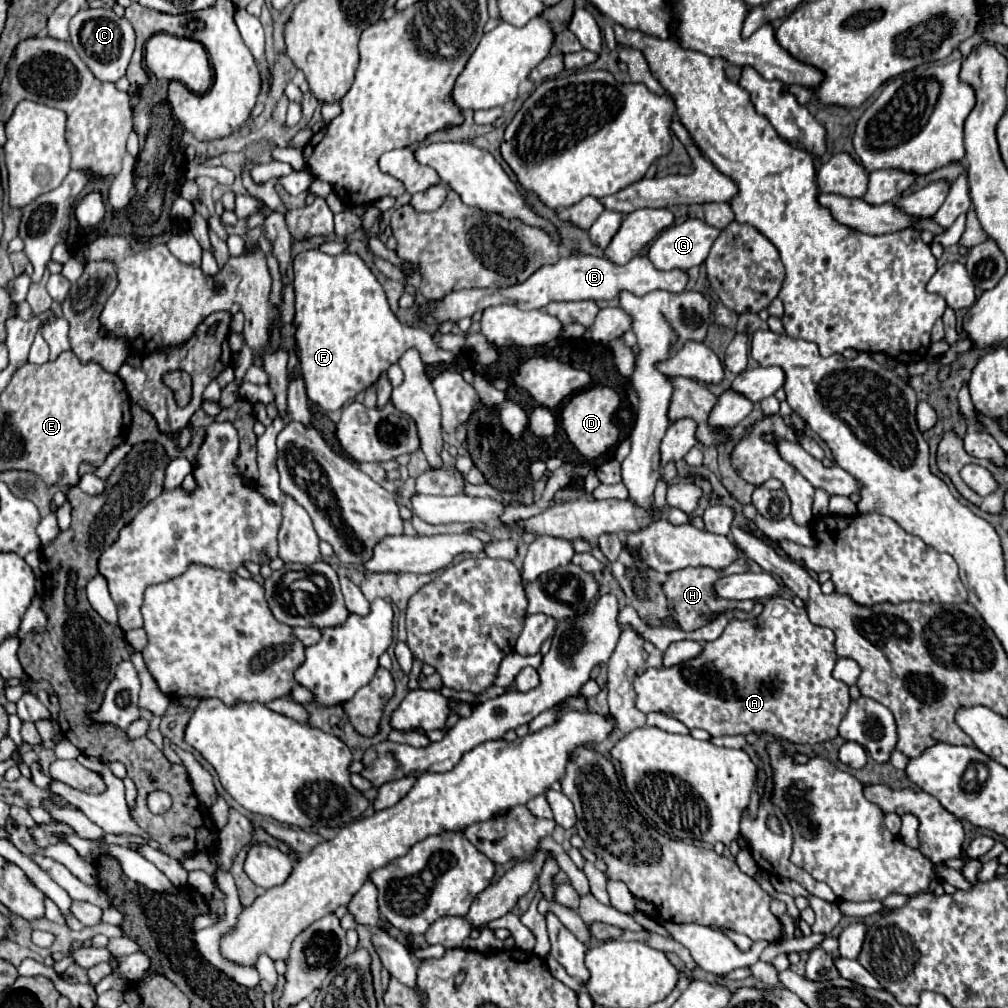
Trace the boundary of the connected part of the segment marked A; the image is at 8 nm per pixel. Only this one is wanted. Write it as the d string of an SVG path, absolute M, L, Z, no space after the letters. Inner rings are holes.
M772 597L768 599L764 611L754 617L754 619L732 619L726 629L722 631L722 635L714 641L708 641L702 645L702 653L696 659L688 659L688 663L680 663L674 667L660 667L660 669L646 669L642 675L638 675L634 679L634 689L638 693L638 701L636 707L642 713L650 713L650 711L658 711L670 717L680 719L686 727L690 729L704 729L708 731L712 737L722 737L722 735L748 735L748 733L758 733L758 735L772 735L784 743L800 743L800 745L816 745L816 743L824 743L824 741L832 741L838 737L838 727L840 721L844 719L848 705L850 705L850 687L846 683L840 683L838 679L832 677L832 667L836 665L836 649L834 649L834 631L828 627L820 627L814 625L808 619L806 609L796 607L790 599L782 599L782 597Z

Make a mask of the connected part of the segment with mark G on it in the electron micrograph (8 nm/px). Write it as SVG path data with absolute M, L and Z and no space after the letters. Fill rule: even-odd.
M686 219L680 225L672 225L662 231L650 245L648 259L656 269L690 269L704 263L708 251L714 243L714 237L720 235L720 229L708 225L702 219Z

